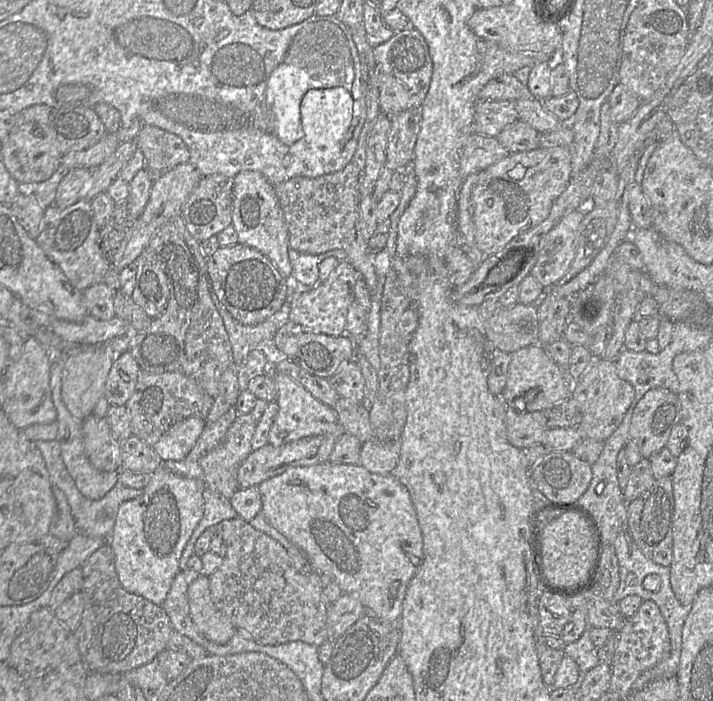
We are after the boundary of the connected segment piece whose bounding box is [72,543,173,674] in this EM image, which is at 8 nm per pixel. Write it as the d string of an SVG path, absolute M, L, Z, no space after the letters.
M109 543L94 551L81 565L83 609L72 632L81 658L89 672L125 673L152 660L167 648L173 631L161 606L126 591L115 570L115 556Z

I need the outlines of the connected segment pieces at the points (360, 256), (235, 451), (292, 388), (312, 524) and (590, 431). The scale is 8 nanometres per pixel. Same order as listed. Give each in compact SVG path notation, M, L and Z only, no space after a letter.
M364 26L350 28L362 66L362 78L368 82L366 96L366 121L358 139L356 152L349 164L341 171L317 178L294 177L274 185L274 191L288 228L288 244L291 249L305 254L322 254L333 249L347 253L347 261L361 275L371 293L376 290L377 275L374 257L368 241L360 232L360 187L364 179L366 148L370 132L380 114L377 67Z
M250 413L238 414L220 444L200 460L205 486L224 499L239 489L238 469L252 451L256 424Z
M269 366L267 372L270 372L275 380L277 387L277 397L275 401L279 407L269 431L269 444L281 446L301 438L326 434L339 435L340 437L343 430L334 408L316 399L308 390L292 378L275 372L273 366Z
M322 462L291 467L258 485L261 512L307 557L313 570L329 575L343 591L357 598L367 612L384 622L397 623L409 582L422 564L423 537L407 488L392 474L370 472L362 465Z
M595 359L583 375L574 382L572 399L581 413L578 430L582 438L605 441L621 424L634 398L633 386L621 379L616 370L616 361Z

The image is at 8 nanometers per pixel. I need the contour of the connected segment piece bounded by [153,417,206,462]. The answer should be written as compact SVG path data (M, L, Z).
M188 417L172 425L153 446L161 460L182 460L195 446L206 421Z

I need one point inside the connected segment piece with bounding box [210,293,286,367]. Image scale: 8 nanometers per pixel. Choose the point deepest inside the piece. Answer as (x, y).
(243, 338)

